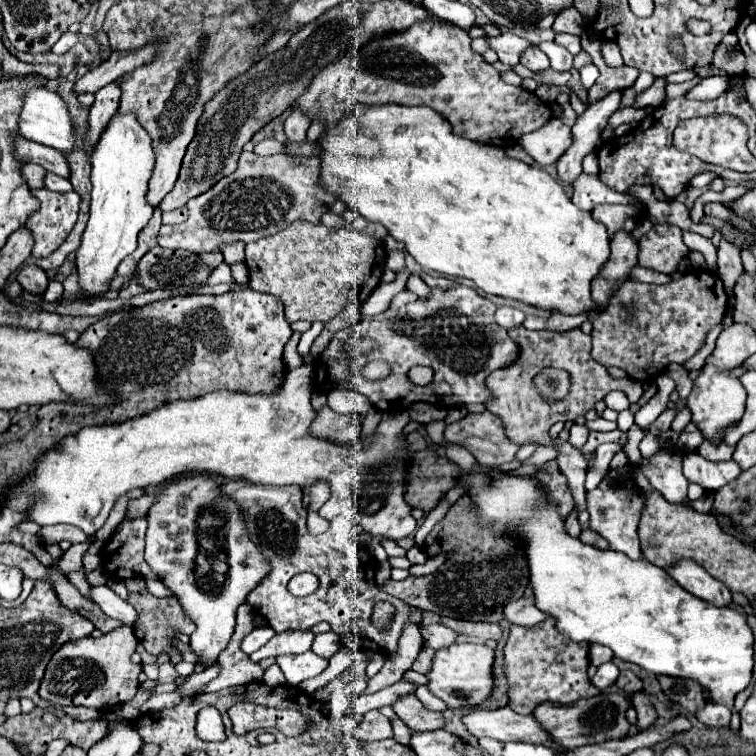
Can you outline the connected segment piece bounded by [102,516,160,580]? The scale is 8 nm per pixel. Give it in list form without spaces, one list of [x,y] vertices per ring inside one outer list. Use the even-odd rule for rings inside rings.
[[[146,516],[140,518],[124,518],[110,542],[104,546],[104,554],[102,558],[110,556],[110,564],[116,566],[110,570],[110,574],[118,576],[120,580],[124,578],[142,578],[142,580],[160,580],[156,578],[156,574],[152,572],[152,568],[148,566],[148,562],[144,562],[144,552],[142,552],[142,530],[146,526]],[[114,542],[120,542],[116,556],[114,556]]]

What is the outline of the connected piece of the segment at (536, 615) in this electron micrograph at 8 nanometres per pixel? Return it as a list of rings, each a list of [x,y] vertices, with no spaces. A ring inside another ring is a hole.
[[[520,598],[510,602],[504,608],[504,620],[508,620],[510,624],[516,626],[534,626],[542,620],[546,620],[546,614],[542,614],[536,606],[534,606],[534,598]]]

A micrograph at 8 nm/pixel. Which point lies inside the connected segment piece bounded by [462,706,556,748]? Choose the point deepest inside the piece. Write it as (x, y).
(504, 724)

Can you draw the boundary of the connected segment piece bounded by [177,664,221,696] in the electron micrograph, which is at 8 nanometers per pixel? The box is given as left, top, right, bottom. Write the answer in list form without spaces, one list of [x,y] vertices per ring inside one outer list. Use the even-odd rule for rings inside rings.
[[[215,664],[208,667],[201,673],[194,673],[184,684],[178,686],[177,690],[184,693],[186,696],[199,693],[206,687],[206,684],[216,678],[216,676],[220,673],[220,670],[219,664]]]

